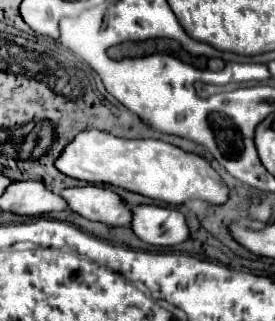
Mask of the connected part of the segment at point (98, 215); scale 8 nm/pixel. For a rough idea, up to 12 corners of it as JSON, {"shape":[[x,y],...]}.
{"shape":[[64,189],[72,211],[106,225],[130,225],[132,213],[110,189]]}

